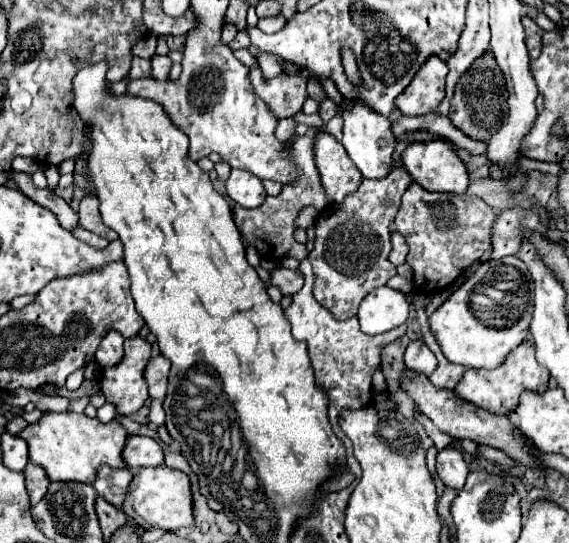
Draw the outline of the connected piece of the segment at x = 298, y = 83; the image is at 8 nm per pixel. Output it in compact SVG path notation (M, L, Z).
M254 67L250 69L250 81L256 95L268 105L276 119L284 119L300 111L300 91L306 91L306 79L302 75L264 79L260 67Z

